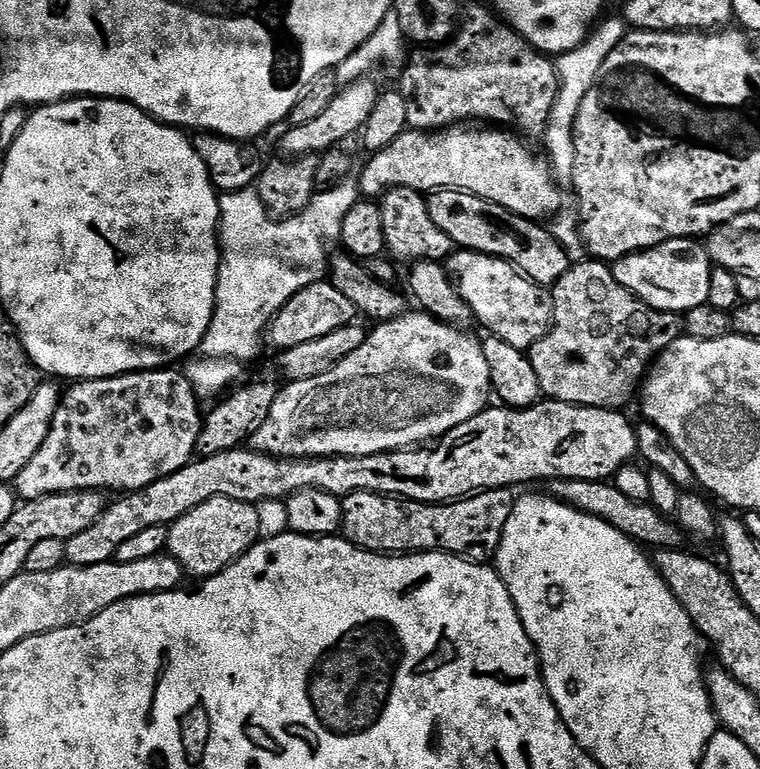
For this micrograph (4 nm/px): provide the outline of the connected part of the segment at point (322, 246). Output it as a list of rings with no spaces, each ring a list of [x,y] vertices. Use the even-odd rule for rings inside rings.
[[[355,179],[342,182],[338,186],[334,186],[325,192],[317,191],[312,197],[309,204],[303,208],[296,216],[290,216],[284,219],[273,218],[268,215],[268,207],[260,200],[260,193],[252,188],[243,188],[237,192],[226,192],[220,196],[220,277],[216,283],[216,309],[212,315],[210,326],[206,330],[203,342],[196,349],[194,355],[187,361],[186,375],[192,382],[192,387],[204,392],[220,392],[227,384],[232,384],[244,372],[244,364],[240,360],[252,360],[260,352],[259,336],[265,335],[266,329],[271,325],[273,318],[280,313],[280,308],[286,306],[286,302],[290,302],[290,298],[294,298],[294,294],[298,294],[298,290],[302,290],[311,284],[321,283],[325,279],[326,273],[330,268],[330,251],[328,252],[328,244],[336,244],[342,234],[342,222],[346,219],[346,214],[350,211],[350,206],[354,206],[357,200],[361,199],[362,193]]]

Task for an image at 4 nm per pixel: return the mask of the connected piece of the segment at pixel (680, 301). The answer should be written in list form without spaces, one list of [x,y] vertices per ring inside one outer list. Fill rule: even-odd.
[[[695,239],[668,240],[648,248],[645,252],[631,252],[611,265],[614,278],[626,286],[642,302],[659,312],[685,314],[695,308],[704,308],[710,294],[710,274],[713,263],[708,258],[708,249]]]

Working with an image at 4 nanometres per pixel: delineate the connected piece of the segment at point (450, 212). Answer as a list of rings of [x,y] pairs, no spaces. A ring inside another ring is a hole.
[[[441,188],[428,196],[430,218],[438,230],[452,240],[457,249],[484,252],[499,260],[508,260],[536,284],[551,286],[566,274],[570,267],[568,254],[543,223],[527,220],[489,200],[478,198],[459,188]]]

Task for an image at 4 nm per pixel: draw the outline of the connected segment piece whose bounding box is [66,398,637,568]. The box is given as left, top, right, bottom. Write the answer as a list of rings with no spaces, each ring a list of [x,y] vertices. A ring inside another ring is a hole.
[[[544,398],[523,410],[489,406],[470,418],[470,422],[462,422],[462,426],[441,436],[434,446],[417,446],[369,456],[333,456],[327,460],[279,460],[276,456],[254,452],[251,447],[245,446],[222,454],[196,458],[182,470],[142,490],[113,499],[102,518],[94,522],[94,526],[67,540],[67,563],[74,568],[85,568],[115,561],[118,546],[125,544],[129,538],[142,534],[142,530],[150,530],[150,526],[170,526],[182,518],[182,514],[190,514],[194,506],[202,506],[202,502],[210,502],[210,498],[219,496],[258,505],[264,500],[287,501],[296,492],[317,488],[341,498],[355,492],[381,492],[383,496],[399,496],[423,504],[447,504],[483,492],[485,488],[515,489],[516,484],[532,484],[535,480],[611,481],[619,468],[633,463],[637,455],[636,429],[633,421],[628,421],[624,414],[614,408],[587,408]]]

